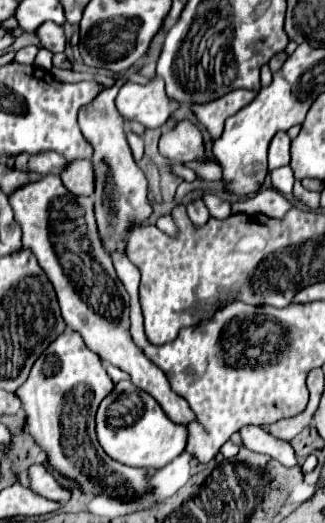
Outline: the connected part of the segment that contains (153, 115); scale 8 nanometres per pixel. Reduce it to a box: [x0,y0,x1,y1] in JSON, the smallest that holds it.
[115,77,179,129]

